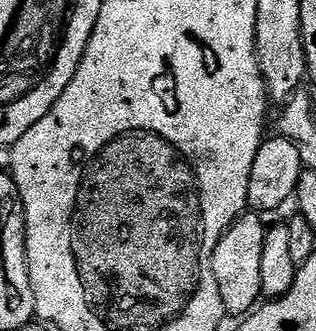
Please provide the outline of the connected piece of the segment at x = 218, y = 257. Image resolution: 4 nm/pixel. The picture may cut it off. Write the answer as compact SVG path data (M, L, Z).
M242 214L237 221L222 234L219 246L213 255L215 282L219 282L219 298L223 298L226 313L248 314L258 307L262 299L259 282L259 262L263 258L263 238L267 231L262 217L257 214Z

